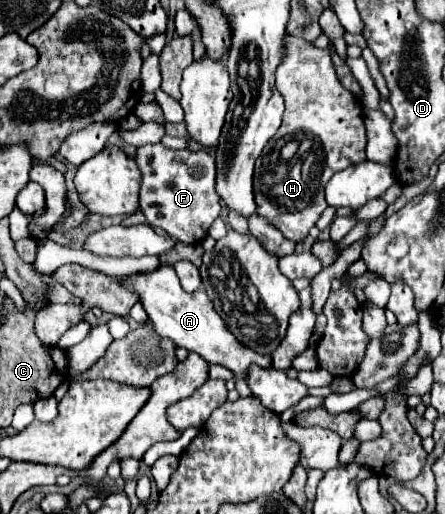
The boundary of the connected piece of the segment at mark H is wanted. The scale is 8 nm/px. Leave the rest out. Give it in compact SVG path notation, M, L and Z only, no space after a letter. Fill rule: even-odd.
M286 38L286 58L276 70L276 88L284 96L286 120L256 162L254 198L258 214L266 216L288 240L302 242L326 208L324 184L336 172L366 160L366 128L362 106L340 84L330 54L302 38ZM288 144L298 146L294 156L282 156L282 146Z

